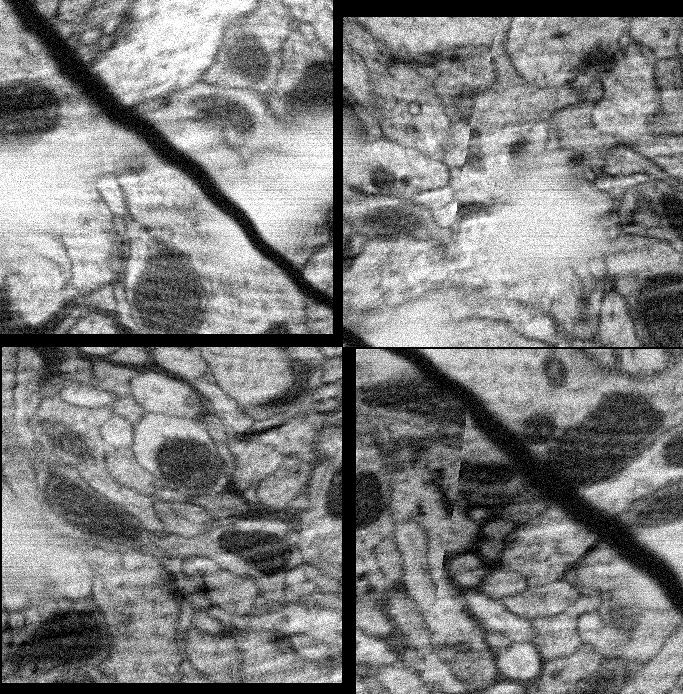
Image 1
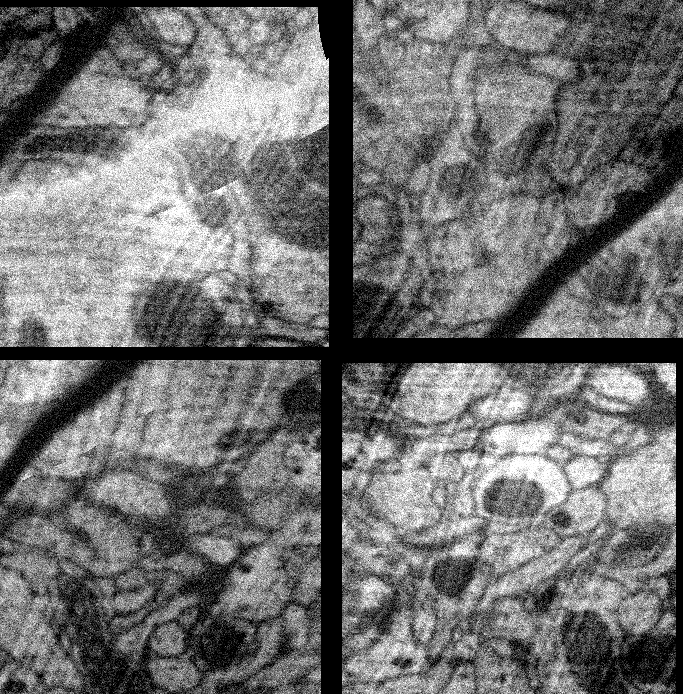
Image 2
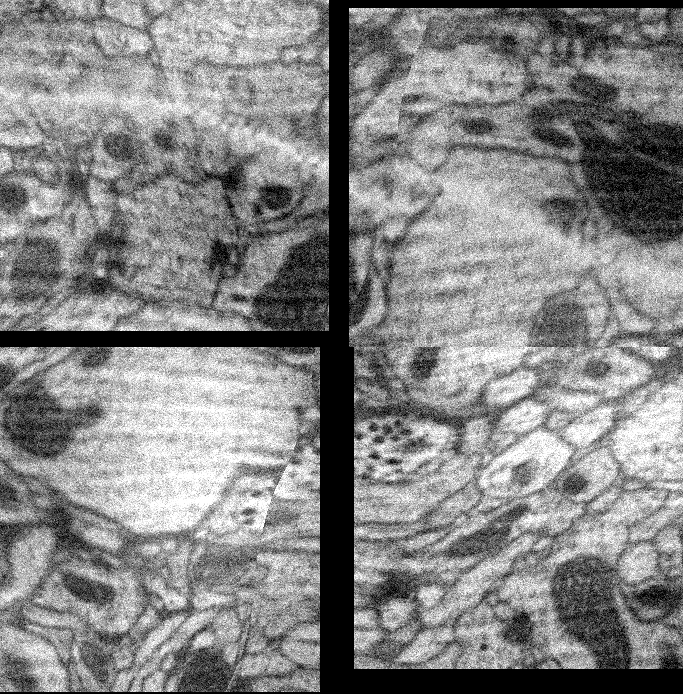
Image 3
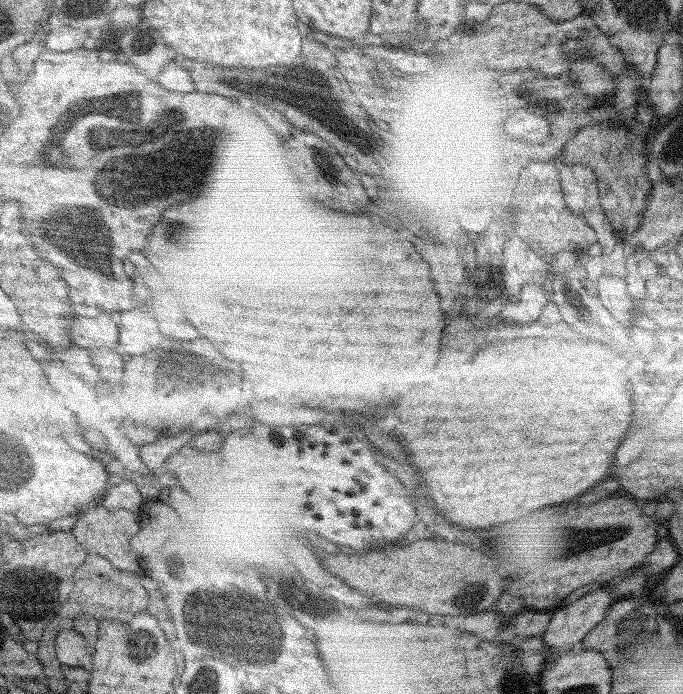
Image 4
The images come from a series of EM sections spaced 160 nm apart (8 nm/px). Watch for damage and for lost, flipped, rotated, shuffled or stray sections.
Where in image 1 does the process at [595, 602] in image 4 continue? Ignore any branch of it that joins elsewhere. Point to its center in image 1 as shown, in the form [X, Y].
[519, 661]

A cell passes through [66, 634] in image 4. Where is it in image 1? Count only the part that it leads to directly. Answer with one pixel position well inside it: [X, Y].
[69, 572]

